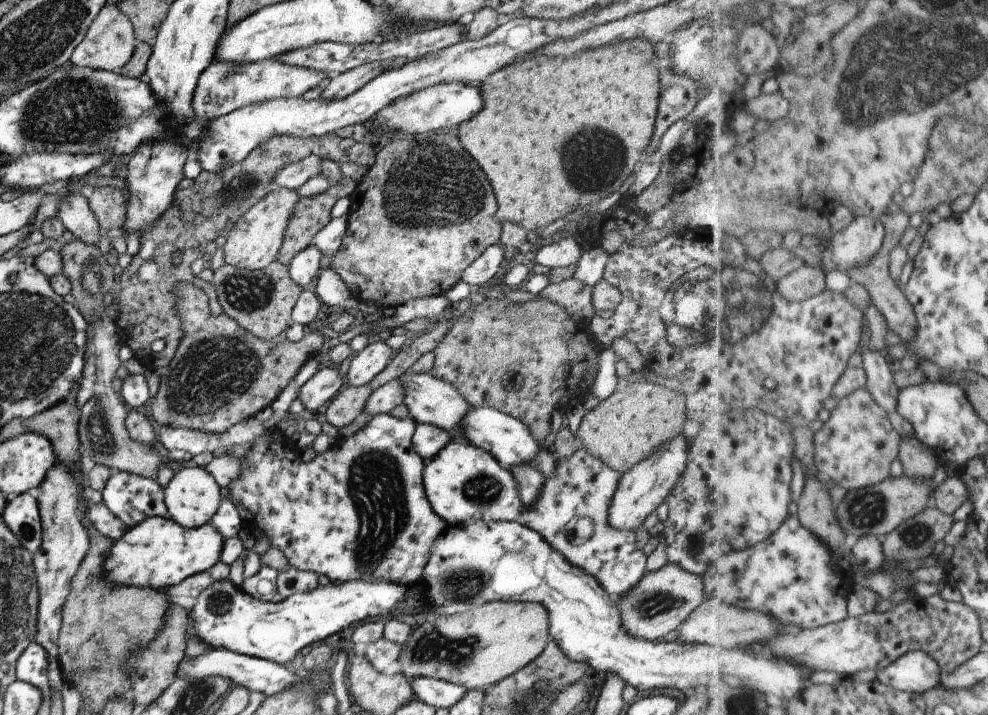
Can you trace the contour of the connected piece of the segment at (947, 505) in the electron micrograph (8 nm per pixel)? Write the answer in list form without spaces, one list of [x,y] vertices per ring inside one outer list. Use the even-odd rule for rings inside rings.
[[[962,474],[950,477],[943,482],[935,493],[934,505],[942,512],[953,515],[971,498],[971,491]]]

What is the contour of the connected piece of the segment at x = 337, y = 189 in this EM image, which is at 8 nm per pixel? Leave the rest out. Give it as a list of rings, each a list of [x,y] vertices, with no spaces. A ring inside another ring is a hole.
[[[347,179],[346,182],[339,181],[338,183],[328,184],[328,188],[322,191],[319,195],[314,197],[302,197],[299,202],[294,206],[293,214],[290,216],[289,224],[287,225],[285,236],[282,240],[282,245],[277,255],[277,262],[280,262],[283,266],[289,267],[292,260],[308,246],[311,246],[318,235],[318,232],[330,222],[332,219],[331,211],[336,205],[338,200],[343,197],[350,198],[354,193],[358,181]]]

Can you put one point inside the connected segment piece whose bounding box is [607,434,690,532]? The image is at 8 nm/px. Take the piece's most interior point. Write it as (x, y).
(639, 492)

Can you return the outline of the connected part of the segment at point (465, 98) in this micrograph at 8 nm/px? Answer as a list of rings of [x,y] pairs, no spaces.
[[[442,82],[419,92],[399,97],[382,108],[372,120],[376,134],[408,132],[411,134],[430,133],[433,130],[451,129],[462,122],[471,120],[484,108],[481,88],[464,82]]]

